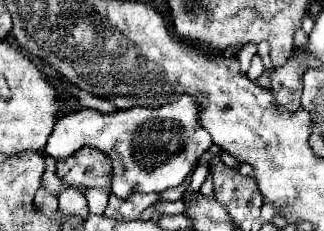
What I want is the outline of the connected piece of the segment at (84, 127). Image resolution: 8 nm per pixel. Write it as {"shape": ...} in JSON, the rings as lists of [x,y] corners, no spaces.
{"shape":[[[181,94],[173,104],[159,108],[135,106],[113,114],[83,108],[55,124],[45,152],[59,160],[71,156],[81,146],[99,148],[113,160],[111,192],[117,198],[129,198],[133,192],[163,192],[179,186],[213,144],[209,132],[199,122],[199,112],[197,98],[189,94]]]}

